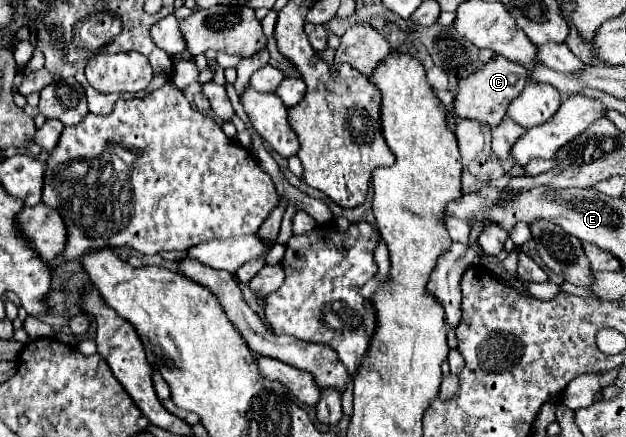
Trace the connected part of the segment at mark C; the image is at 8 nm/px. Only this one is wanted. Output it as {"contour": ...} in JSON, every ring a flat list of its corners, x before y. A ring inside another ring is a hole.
{"contour":[[494,55,482,69,478,69,476,73,468,75,458,83,460,89,456,95,454,115,496,127,504,119,510,101,516,99,526,85,528,85,528,71,520,63,512,63,502,55]]}

